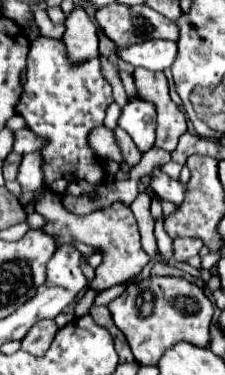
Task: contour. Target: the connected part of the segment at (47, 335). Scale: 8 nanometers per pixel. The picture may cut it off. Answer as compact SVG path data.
M43 319L43 321L35 323L29 329L29 333L23 337L21 349L31 353L31 355L41 357L49 349L49 345L51 345L53 337L57 335L57 331L59 331L59 327L57 327L57 323L53 319Z

